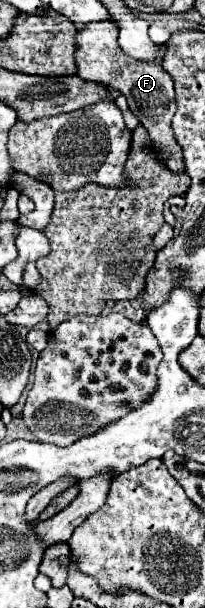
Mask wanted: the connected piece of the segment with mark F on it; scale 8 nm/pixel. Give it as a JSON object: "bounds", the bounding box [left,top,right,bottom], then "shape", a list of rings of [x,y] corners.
{"bounds":[76,20,184,174],"shape":[[[102,20],[86,24],[76,32],[76,76],[86,82],[96,82],[106,88],[118,90],[126,96],[132,114],[138,118],[138,124],[148,132],[148,146],[166,168],[174,174],[184,172],[184,156],[172,132],[172,116],[176,114],[176,94],[172,76],[162,68],[166,48],[160,46],[160,54],[154,62],[142,62],[122,52],[118,46],[118,26],[116,22]]]}

